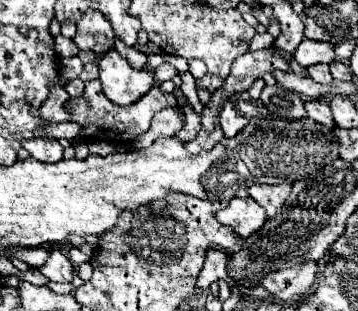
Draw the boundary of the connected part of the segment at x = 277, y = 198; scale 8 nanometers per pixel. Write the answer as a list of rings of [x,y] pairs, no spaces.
[[[254,184],[254,186],[248,188],[248,194],[254,196],[254,200],[260,206],[264,206],[268,218],[274,218],[282,210],[282,206],[286,204],[290,192],[292,192],[292,184],[278,184],[278,186]]]

